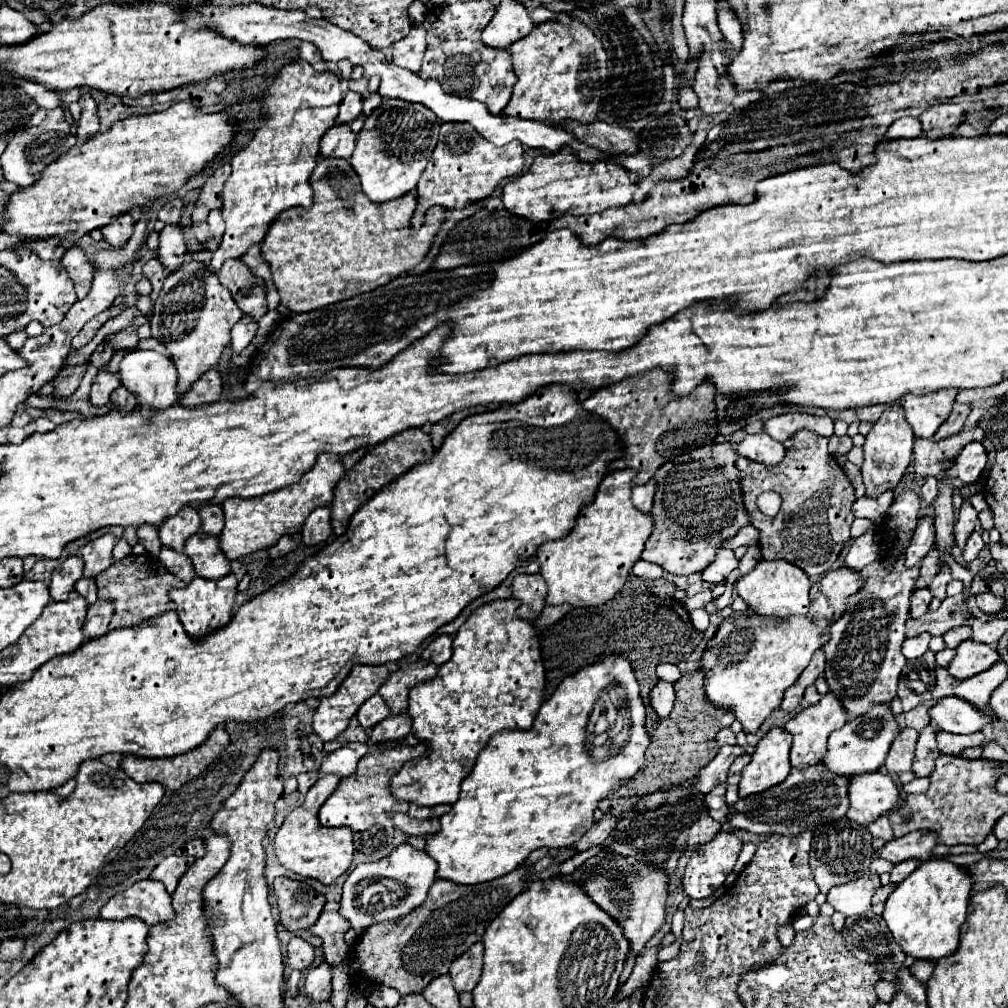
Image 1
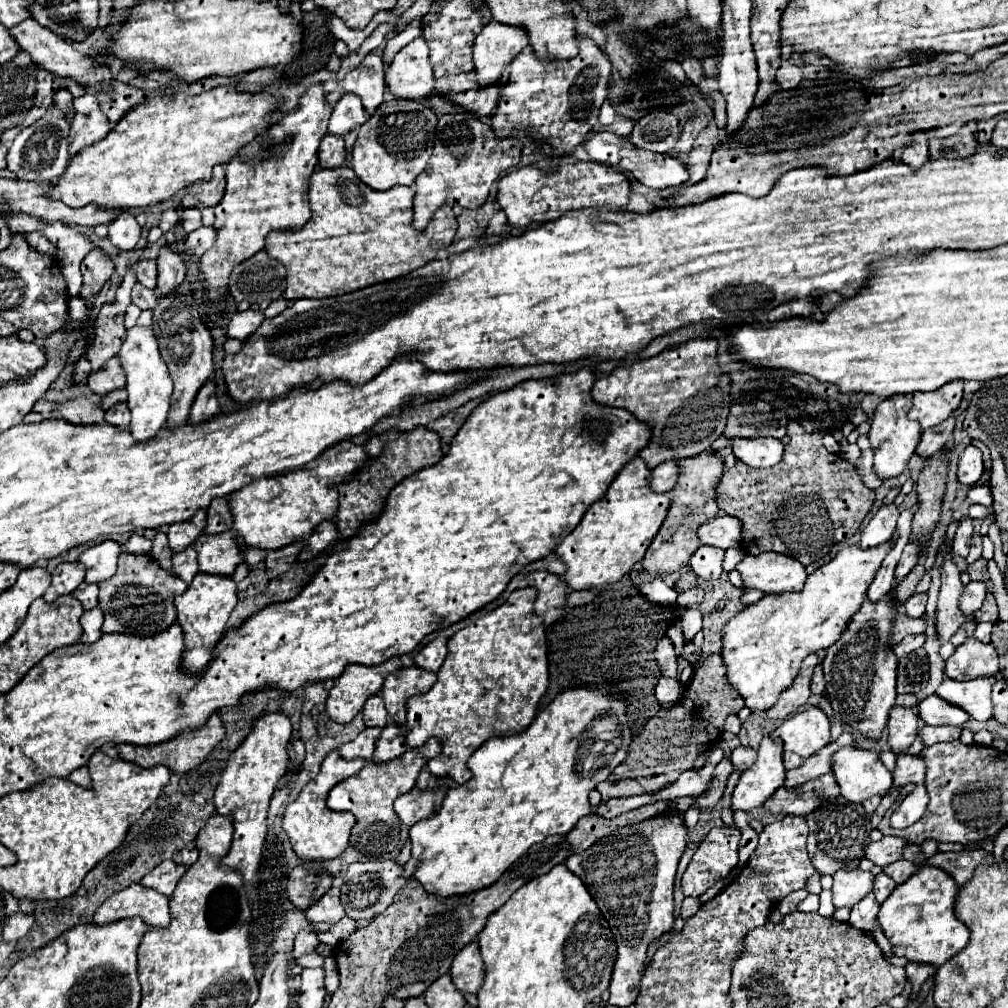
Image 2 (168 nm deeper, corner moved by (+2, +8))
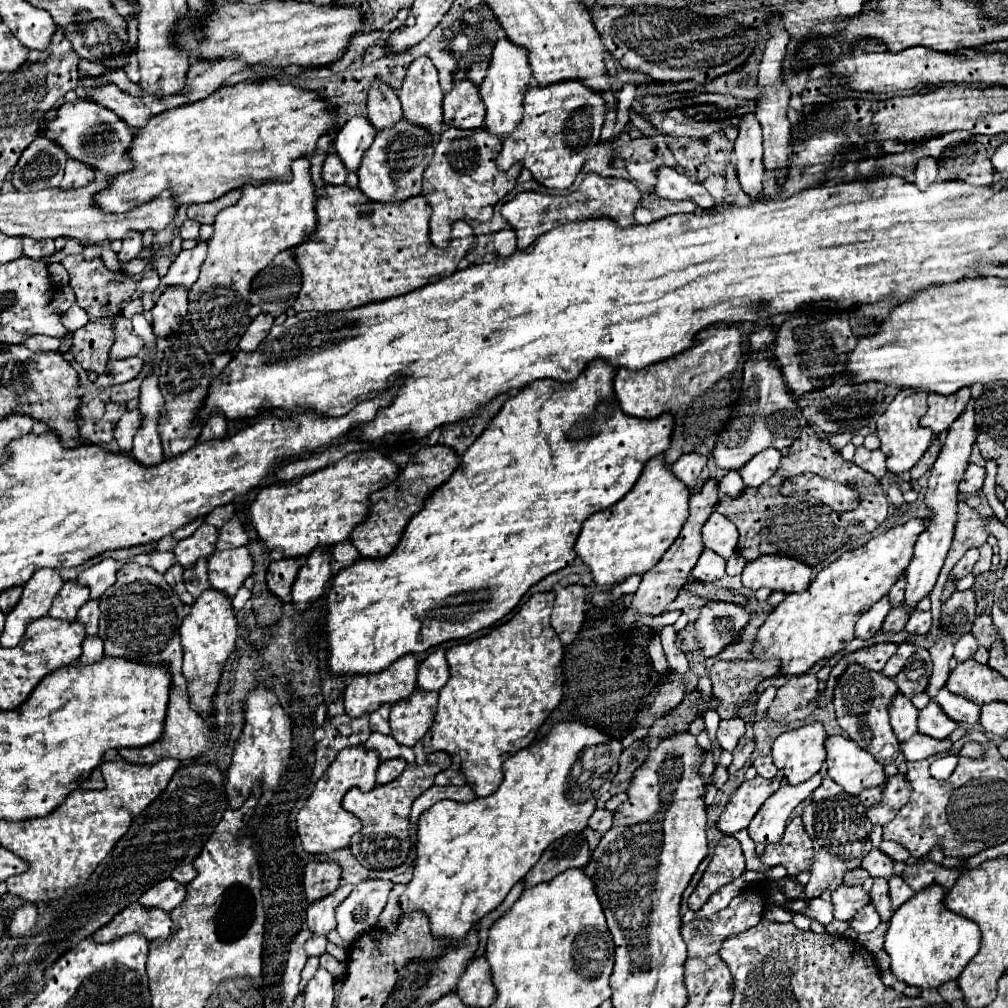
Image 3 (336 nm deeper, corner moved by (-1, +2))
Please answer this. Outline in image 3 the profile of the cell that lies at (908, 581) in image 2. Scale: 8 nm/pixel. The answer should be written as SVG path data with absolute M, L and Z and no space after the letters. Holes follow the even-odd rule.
M905 605L897 607L897 609L891 609L889 615L885 617L885 623L883 623L883 631L885 633L899 633L905 629L905 623L909 619L909 613L905 609Z

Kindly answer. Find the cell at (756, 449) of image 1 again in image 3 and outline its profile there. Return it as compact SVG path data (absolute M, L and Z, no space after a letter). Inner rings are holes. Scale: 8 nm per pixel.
M765 449L757 453L757 457L753 457L753 461L745 465L745 469L741 469L741 477L745 485L749 487L763 485L777 471L779 461L781 461L781 453L777 449Z

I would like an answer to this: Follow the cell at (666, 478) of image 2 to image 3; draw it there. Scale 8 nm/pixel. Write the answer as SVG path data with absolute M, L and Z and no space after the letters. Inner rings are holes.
M687 453L681 455L673 465L673 473L677 475L677 479L681 479L683 483L691 483L693 479L697 479L703 471L703 467L707 465L709 455L699 455L699 453Z

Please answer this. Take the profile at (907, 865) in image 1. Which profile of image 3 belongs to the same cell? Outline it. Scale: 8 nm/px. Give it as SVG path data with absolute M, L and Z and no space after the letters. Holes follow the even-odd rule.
M889 877L889 891L891 891L891 909L899 909L905 901L909 901L913 897L913 891L909 889L909 885L905 885L905 881L901 881L901 877Z

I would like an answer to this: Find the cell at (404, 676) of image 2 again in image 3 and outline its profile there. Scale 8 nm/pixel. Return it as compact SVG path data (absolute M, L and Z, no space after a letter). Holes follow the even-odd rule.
M415 689L405 701L391 707L391 735L397 743L413 747L431 727L437 713L437 693Z

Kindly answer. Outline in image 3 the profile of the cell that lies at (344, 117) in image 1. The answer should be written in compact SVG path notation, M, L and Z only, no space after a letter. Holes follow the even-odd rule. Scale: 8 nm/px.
M353 117L339 129L335 151L349 173L355 173L359 169L363 153L371 147L375 135L377 129L373 129L373 125L365 117Z

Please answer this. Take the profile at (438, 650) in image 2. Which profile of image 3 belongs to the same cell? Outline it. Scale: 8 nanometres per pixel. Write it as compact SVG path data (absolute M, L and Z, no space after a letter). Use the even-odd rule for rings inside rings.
M433 651L419 667L417 687L423 691L439 691L449 681L449 665L445 651Z

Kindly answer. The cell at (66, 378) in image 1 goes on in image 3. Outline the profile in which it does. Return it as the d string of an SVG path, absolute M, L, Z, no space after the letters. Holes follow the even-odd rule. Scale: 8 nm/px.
M123 315L117 317L113 329L115 329L115 343L109 353L111 359L127 359L127 357L135 357L143 351L143 341L141 341L141 337L135 335L131 321L127 317L123 317Z

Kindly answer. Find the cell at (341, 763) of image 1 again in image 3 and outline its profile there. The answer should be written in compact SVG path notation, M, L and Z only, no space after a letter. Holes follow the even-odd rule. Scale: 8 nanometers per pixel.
M371 733L371 737L365 743L365 747L379 751L381 761L387 761L387 759L403 759L403 761L407 761L407 765L415 765L415 753L413 753L413 749L399 745L391 735Z

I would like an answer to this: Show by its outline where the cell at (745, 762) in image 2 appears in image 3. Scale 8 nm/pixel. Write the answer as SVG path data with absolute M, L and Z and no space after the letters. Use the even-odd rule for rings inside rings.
M767 755L767 757L757 757L755 761L753 761L753 767L757 769L757 773L761 775L761 777L775 777L779 771L777 771L777 767L773 765L773 761L771 761L771 755Z

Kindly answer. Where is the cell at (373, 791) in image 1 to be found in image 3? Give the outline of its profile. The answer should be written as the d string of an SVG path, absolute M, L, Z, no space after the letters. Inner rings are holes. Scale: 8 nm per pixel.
M449 757L443 763L439 763L439 761L431 763L429 761L425 765L415 765L413 769L407 767L401 777L397 777L389 785L375 787L369 793L363 793L357 787L347 791L347 795L343 797L343 809L353 813L363 823L363 829L351 837L349 849L353 851L355 859L363 867L385 871L385 869L401 867L407 861L409 847L411 847L411 841L407 841L409 839L409 811L411 811L411 805L421 793L425 793L433 785L435 775L439 771L443 771L445 767L449 767Z

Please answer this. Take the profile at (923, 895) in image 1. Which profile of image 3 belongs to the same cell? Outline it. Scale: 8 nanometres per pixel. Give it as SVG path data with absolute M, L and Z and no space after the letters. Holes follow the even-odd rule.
M925 889L925 893L915 893L909 899L909 903L905 903L899 911L895 911L895 915L889 921L889 931L885 935L885 951L891 959L889 969L899 981L903 981L911 987L939 989L943 983L959 979L961 971L967 967L967 963L979 951L981 929L973 921L969 921L967 917L955 915L949 909L945 909L943 897L945 897L943 889Z

